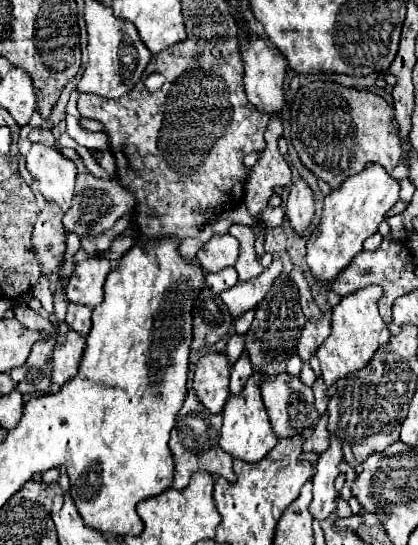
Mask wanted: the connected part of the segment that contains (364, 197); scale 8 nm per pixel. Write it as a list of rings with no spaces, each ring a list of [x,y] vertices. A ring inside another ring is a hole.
[[[368,163],[362,173],[348,177],[338,189],[326,195],[320,223],[312,231],[306,245],[306,261],[314,277],[330,283],[344,267],[348,267],[348,263],[362,251],[362,243],[378,231],[378,225],[386,219],[386,213],[398,199],[400,181],[390,177],[378,163]]]

